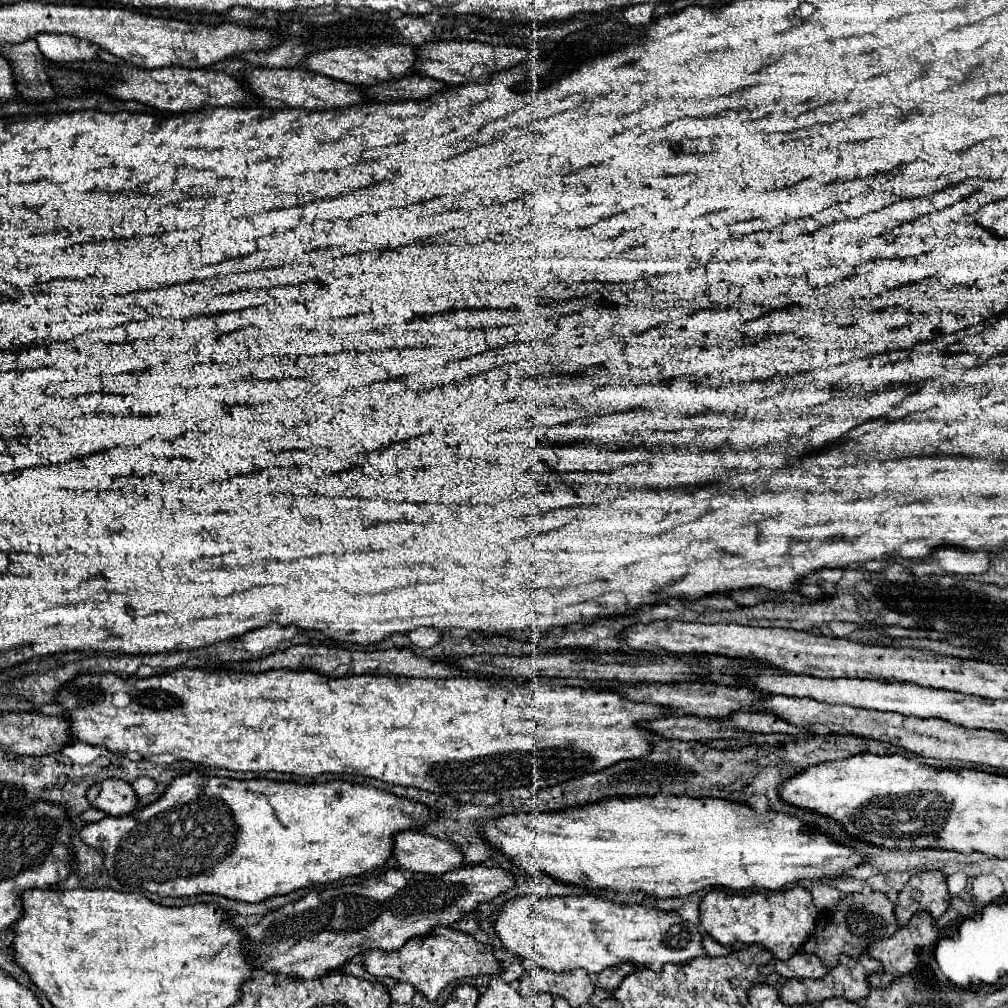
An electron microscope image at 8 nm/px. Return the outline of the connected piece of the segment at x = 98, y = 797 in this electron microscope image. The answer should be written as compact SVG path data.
M106 779L88 789L88 801L108 815L130 815L138 805L138 795L128 781Z

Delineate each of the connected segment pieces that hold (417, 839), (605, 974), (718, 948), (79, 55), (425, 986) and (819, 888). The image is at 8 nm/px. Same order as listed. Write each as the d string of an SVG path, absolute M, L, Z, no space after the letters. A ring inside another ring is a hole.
M404 831L394 837L394 857L400 867L416 873L442 875L464 867L464 855L448 841L422 831Z
M626 963L616 965L616 967L610 967L610 969L604 969L604 971L598 975L596 987L612 991L612 989L616 989L616 987L620 985L622 977L626 977L626 975L628 975L628 965L626 965Z
M704 937L704 945L706 945L706 953L710 957L720 957L720 955L730 955L734 949L730 945L720 945L718 941L710 939L710 937Z
M40 33L36 37L36 43L38 43L38 49L42 49L44 57L54 63L66 65L66 63L98 61L100 47L86 39L60 35L60 33Z
M436 927L424 937L412 937L396 951L366 951L362 963L370 975L392 977L410 983L416 991L426 995L428 1001L436 1001L446 985L454 983L456 979L494 975L504 969L502 963L494 957L492 945L478 943L472 935L452 927Z
M816 885L812 891L812 899L814 899L814 905L818 907L818 909L830 909L830 907L834 907L836 903L838 903L838 899L840 899L840 893L834 889L834 887L830 887L830 885Z

